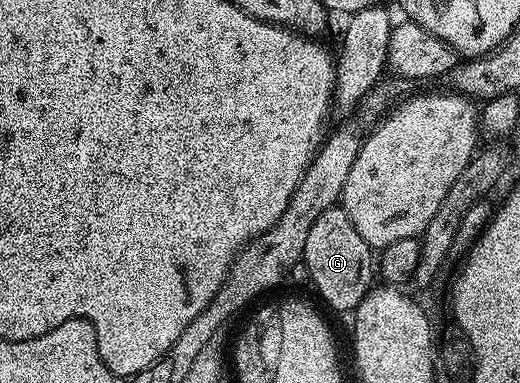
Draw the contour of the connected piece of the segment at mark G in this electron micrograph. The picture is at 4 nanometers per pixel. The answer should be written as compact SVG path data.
M341 207L324 211L324 215L312 223L312 231L308 231L308 243L304 243L302 260L306 261L311 272L312 289L334 309L357 309L376 281L375 250L364 243L364 239L360 239L360 231L352 227L352 219L348 219L345 209Z

